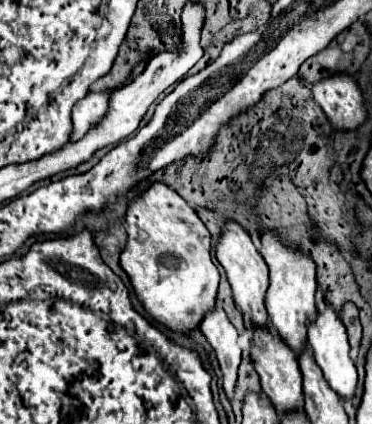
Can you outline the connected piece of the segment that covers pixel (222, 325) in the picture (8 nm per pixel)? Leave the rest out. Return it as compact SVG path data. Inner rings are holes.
M215 306L211 312L205 312L199 330L205 334L209 344L215 348L221 372L223 388L229 398L233 398L233 388L237 380L237 368L241 364L241 348L237 344L237 330L229 322L223 308Z

